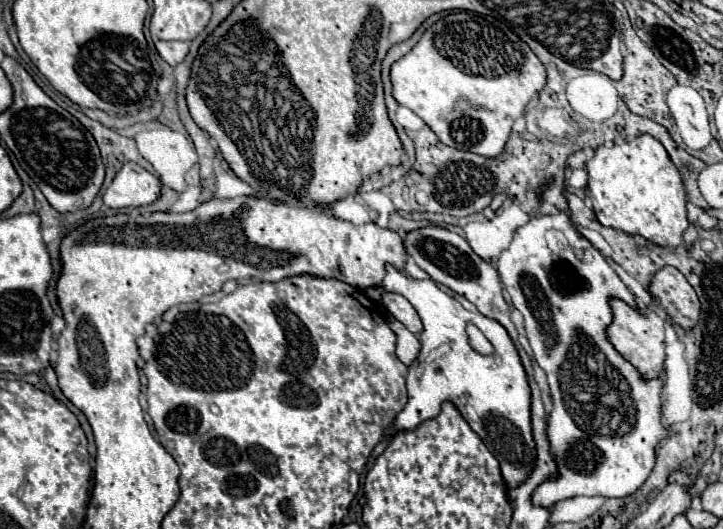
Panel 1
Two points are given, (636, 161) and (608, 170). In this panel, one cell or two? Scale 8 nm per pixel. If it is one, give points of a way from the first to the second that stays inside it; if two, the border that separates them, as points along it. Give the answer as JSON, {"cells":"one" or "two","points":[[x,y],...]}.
{"cells":"one","points":[[622,164]]}

